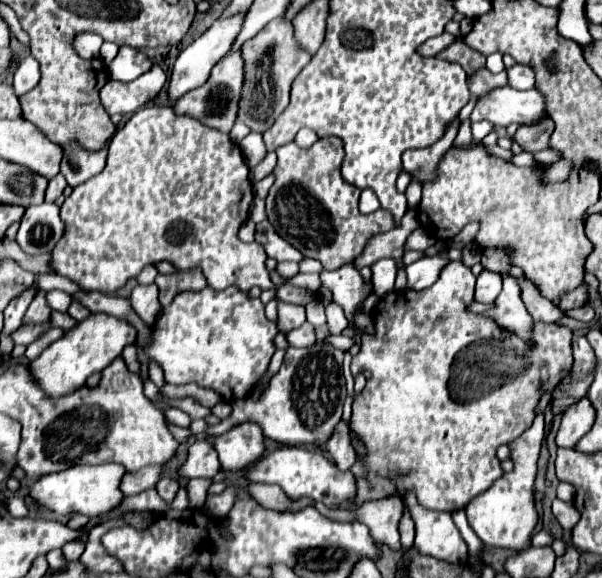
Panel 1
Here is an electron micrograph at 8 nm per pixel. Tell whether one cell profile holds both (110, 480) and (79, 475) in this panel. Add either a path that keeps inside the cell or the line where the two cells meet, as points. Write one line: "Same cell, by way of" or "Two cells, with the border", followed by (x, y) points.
Same cell, by way of (95, 473)

